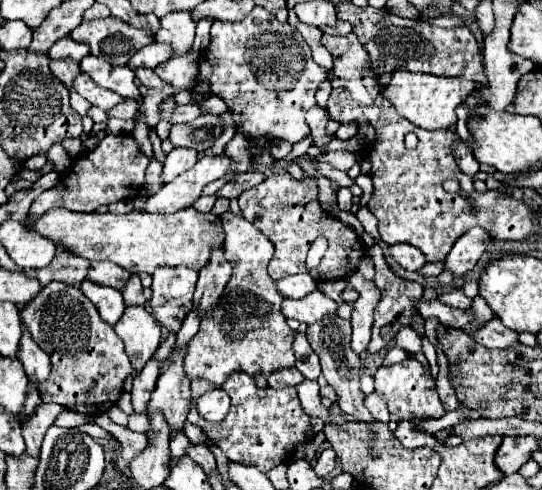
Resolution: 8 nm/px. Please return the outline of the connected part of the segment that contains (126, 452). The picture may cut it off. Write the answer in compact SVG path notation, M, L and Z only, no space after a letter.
M103 413L103 415L99 415L99 417L95 417L95 423L99 425L99 427L103 427L105 431L109 431L119 443L121 443L121 455L123 455L123 459L125 459L125 463L129 465L129 461L133 461L145 447L147 447L147 437L143 437L143 433L133 433L133 431L129 431L127 427L121 427L121 425L117 425L117 423L113 423L109 417L107 417L107 413Z

